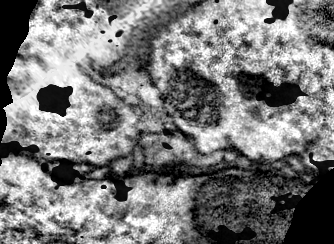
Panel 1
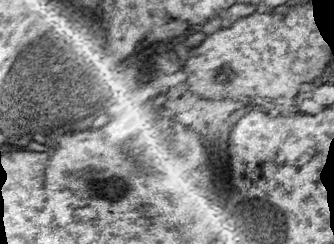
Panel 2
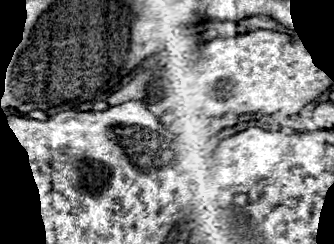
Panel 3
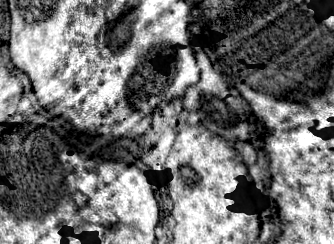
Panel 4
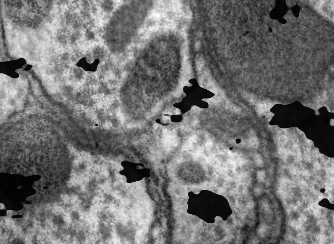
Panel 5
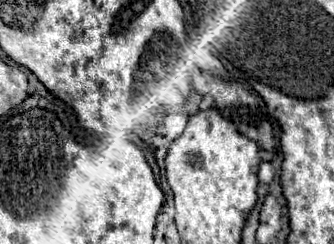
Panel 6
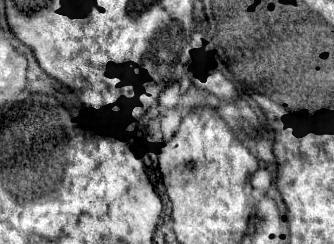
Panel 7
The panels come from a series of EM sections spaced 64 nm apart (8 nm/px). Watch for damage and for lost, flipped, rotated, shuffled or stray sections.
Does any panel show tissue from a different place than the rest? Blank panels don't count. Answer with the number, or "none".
none

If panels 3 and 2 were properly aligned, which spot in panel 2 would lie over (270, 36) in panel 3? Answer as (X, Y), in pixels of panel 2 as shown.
(253, 18)

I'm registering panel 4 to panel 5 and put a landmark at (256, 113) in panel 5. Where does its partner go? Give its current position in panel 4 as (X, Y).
(257, 112)

